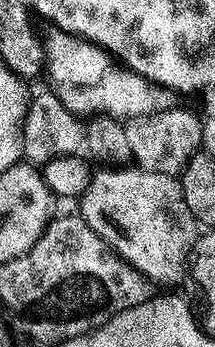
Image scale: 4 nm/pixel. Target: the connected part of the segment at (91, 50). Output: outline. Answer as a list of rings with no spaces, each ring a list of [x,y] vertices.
[[[49,29],[48,35],[43,35],[43,69],[48,72],[47,85],[52,93],[70,108],[77,116],[103,116],[113,120],[131,120],[133,118],[147,118],[150,114],[161,114],[163,110],[173,109],[173,91],[157,86],[141,74],[135,74],[123,64],[118,64],[117,59],[108,51],[96,45],[95,42],[82,40],[79,34],[68,34],[64,30]]]

